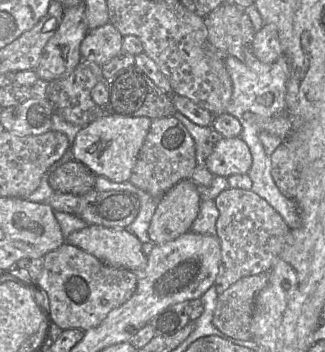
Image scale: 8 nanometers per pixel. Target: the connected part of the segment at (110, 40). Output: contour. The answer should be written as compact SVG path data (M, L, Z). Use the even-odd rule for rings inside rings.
M110 23L89 30L80 44L83 59L104 65L122 50L123 36Z

